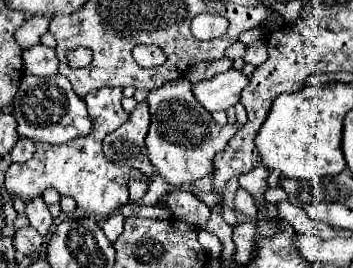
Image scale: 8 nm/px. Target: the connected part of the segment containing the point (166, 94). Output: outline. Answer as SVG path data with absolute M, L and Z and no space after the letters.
M180 77L180 79L172 81L172 83L166 83L164 87L158 87L154 91L150 91L148 105L150 105L150 115L152 115L152 123L150 123L146 141L144 141L146 149L148 149L148 159L156 167L160 177L164 181L168 181L176 189L190 187L198 179L202 179L206 175L212 175L214 173L214 155L224 151L224 147L228 145L230 137L240 129L238 123L226 124L224 127L216 125L212 121L210 113L204 111L204 107L200 107L200 103L196 103L196 99L192 95L192 83L186 77Z

